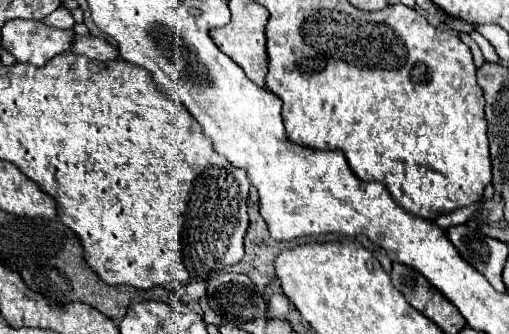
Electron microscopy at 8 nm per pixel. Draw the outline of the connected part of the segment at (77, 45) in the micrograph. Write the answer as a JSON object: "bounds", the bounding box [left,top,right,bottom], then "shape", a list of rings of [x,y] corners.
{"bounds":[71,35,119,61],"shape":[[[75,35],[71,51],[77,55],[85,55],[89,59],[95,59],[95,61],[111,61],[111,59],[119,57],[117,49],[111,43],[107,43],[101,37],[93,37],[93,35],[85,35],[85,37]]]}

